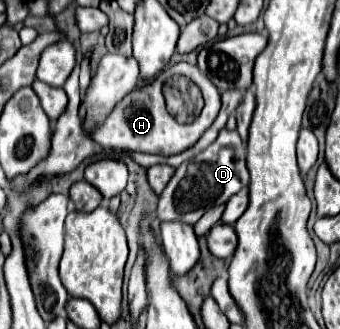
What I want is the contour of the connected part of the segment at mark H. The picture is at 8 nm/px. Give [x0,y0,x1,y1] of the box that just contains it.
[91,63,221,155]

